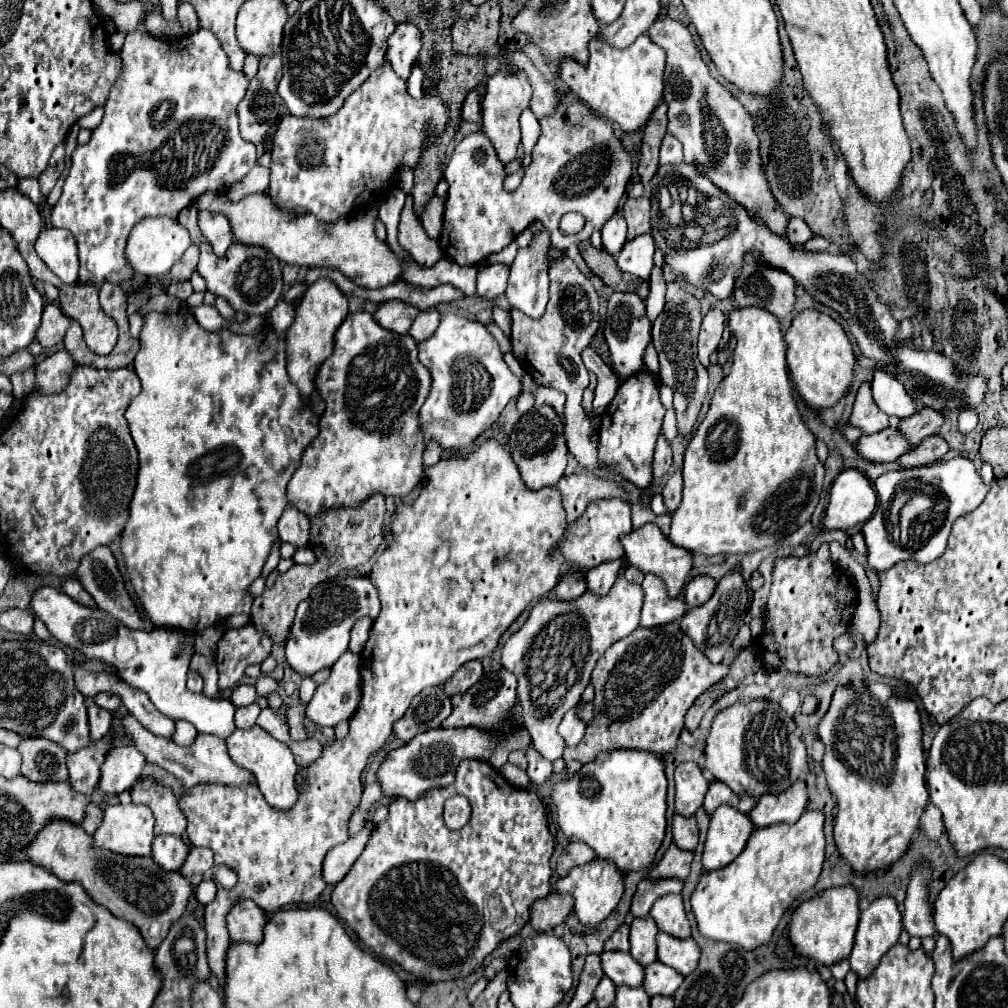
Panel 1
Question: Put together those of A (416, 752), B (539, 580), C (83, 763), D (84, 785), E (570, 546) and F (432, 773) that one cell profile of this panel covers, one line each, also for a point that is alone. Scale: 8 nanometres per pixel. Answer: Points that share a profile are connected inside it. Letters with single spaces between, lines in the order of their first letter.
A F
B
C D
E

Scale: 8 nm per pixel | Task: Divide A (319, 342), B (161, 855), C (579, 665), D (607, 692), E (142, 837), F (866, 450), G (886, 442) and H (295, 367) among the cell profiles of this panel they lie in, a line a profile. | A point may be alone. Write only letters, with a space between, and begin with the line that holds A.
A H
B
C
D
E
F G

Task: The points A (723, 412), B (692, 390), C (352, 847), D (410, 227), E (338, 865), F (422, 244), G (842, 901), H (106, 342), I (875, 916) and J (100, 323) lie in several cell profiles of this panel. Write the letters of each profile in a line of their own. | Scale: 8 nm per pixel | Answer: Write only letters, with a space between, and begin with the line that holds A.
A
B
C E
D F
G
H J
I

